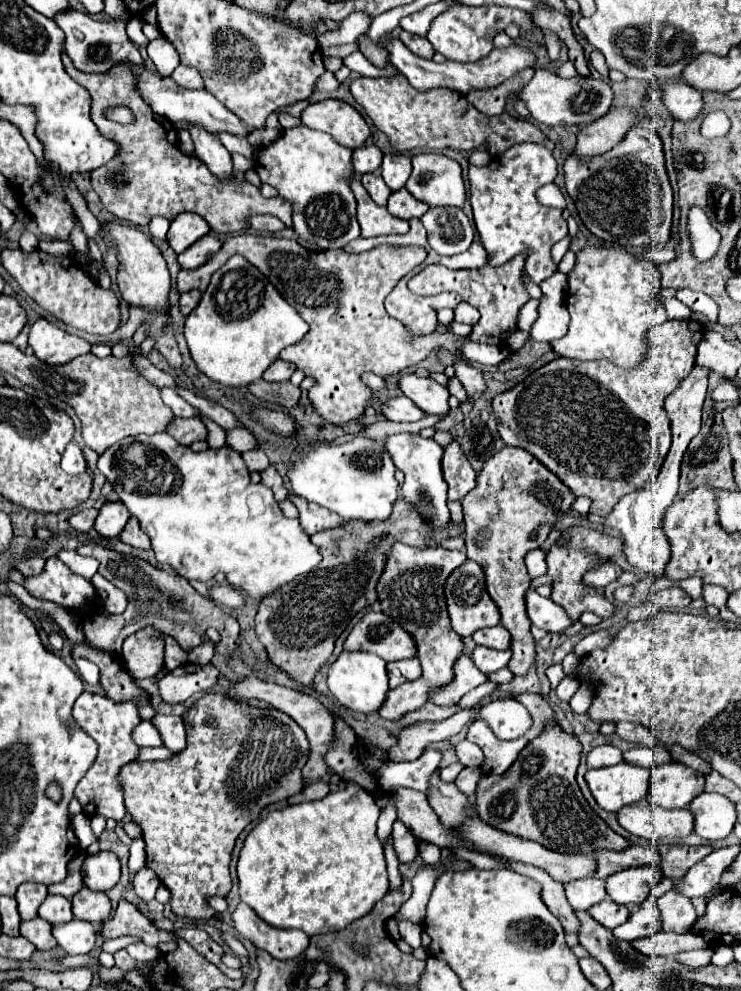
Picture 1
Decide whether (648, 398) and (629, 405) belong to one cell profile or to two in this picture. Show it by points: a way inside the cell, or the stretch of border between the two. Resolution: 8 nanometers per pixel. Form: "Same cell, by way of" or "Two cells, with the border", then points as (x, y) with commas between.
Same cell, by way of (640, 407)

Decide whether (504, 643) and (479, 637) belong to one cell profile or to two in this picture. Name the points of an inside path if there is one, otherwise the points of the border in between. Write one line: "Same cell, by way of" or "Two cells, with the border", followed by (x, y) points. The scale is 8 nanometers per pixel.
Same cell, by way of (493, 643)

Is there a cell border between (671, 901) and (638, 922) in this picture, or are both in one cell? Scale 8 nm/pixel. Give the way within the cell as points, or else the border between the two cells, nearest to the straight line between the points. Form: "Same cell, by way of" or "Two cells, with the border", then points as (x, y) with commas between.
Two cells, with the border (661, 931), (661, 915), (658, 905), (656, 904), (656, 900), (658, 900), (660, 896), (663, 896), (666, 892), (669, 892), (673, 887), (675, 887)

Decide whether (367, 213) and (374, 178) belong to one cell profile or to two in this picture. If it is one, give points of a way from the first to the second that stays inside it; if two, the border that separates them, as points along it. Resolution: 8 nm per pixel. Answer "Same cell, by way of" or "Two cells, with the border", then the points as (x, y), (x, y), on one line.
Two cells, with the border (360, 177), (362, 186), (364, 186), (364, 188), (368, 191), (370, 198), (372, 198), (372, 200), (376, 204), (378, 204), (378, 206), (387, 207)

